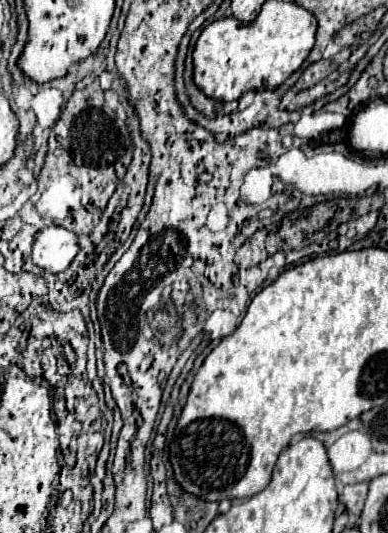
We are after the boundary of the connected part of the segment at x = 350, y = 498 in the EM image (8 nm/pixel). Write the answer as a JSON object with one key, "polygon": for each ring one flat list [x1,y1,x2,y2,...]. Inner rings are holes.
{"polygon":[[355,483,355,485,345,485,339,493,339,501,345,505,347,515,359,517,365,497,367,497,367,485,369,483]]}

